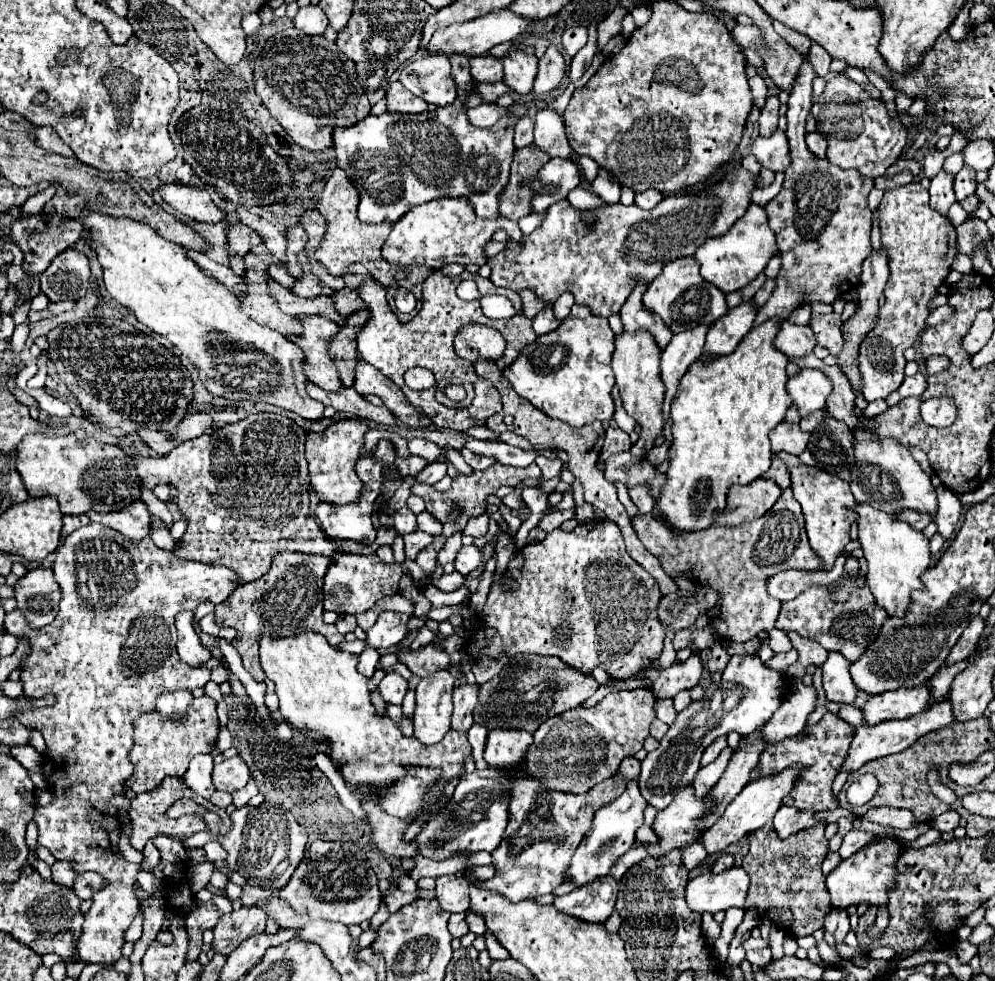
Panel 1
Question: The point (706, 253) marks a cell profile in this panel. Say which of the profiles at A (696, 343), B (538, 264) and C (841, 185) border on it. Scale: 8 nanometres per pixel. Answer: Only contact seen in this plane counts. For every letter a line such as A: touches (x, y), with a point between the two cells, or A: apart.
A: apart
B: touches (725, 231)
C: touches (772, 229)

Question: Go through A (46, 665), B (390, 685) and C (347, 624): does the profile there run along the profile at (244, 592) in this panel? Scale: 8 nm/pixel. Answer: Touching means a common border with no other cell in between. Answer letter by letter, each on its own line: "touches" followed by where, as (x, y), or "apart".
A: touches (229, 597)
B: apart
C: touches (338, 630)

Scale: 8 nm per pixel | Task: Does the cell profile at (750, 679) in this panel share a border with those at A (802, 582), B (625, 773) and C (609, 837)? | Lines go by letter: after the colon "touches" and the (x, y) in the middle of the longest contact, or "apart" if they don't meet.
A: apart
B: touches (640, 771)
C: touches (641, 793)

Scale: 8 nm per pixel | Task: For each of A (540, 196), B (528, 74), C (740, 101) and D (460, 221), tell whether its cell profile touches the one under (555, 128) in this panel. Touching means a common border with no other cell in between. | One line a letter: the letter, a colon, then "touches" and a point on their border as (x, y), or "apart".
A: touches (562, 157)
B: apart
C: touches (566, 134)
D: apart

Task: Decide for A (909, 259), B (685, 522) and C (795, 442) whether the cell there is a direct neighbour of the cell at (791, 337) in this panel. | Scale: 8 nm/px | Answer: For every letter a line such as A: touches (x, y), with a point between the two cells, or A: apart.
A: apart
B: touches (775, 346)
C: apart

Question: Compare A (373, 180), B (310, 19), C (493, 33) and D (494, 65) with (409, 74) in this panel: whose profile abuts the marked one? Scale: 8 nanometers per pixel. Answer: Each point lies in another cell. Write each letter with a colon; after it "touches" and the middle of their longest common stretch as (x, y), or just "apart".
A: touches (456, 85)
B: apart
C: touches (437, 53)
D: apart

